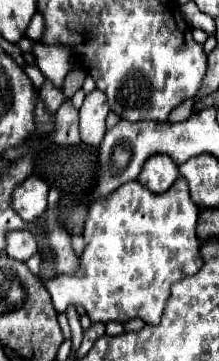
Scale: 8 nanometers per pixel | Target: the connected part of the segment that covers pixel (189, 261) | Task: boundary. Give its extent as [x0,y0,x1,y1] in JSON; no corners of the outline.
[44,177,202,325]

